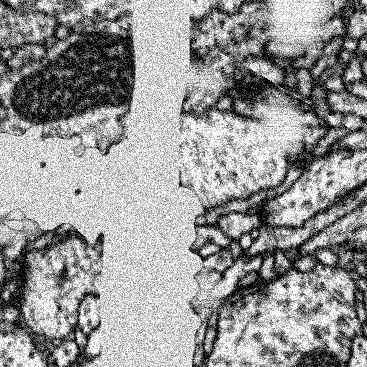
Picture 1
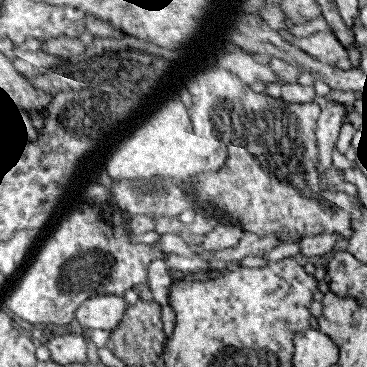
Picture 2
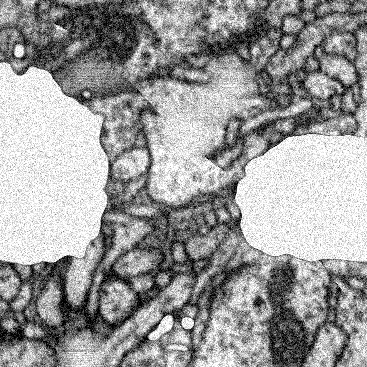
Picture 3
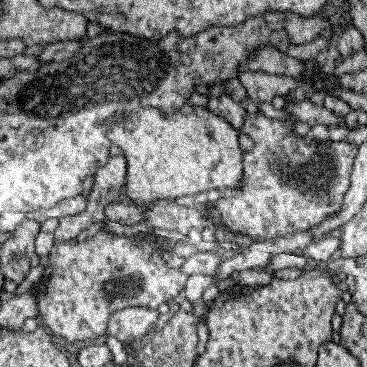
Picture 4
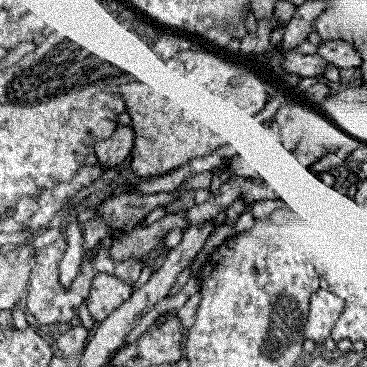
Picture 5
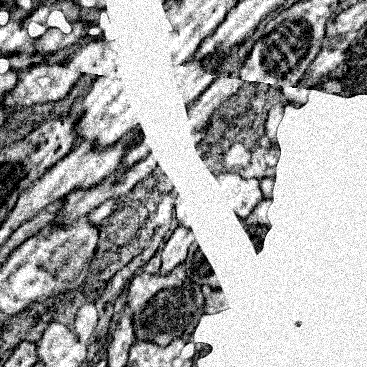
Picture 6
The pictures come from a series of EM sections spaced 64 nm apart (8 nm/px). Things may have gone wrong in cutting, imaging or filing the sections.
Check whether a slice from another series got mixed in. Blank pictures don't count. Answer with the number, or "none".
6

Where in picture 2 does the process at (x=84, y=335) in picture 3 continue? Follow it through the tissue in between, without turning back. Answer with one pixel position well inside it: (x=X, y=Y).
(x=71, y=349)

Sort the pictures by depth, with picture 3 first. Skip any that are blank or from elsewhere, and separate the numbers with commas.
3, 5, 1, 4, 2

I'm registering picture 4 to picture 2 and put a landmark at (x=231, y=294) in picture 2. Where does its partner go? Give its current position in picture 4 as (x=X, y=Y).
(x=262, y=310)

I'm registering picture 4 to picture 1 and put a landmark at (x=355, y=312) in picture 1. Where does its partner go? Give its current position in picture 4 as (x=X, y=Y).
(x=330, y=318)

